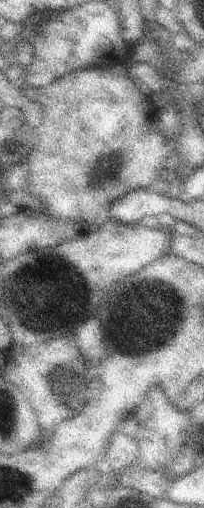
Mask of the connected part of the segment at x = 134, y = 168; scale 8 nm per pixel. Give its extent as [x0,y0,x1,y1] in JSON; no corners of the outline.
[19,65,177,231]

